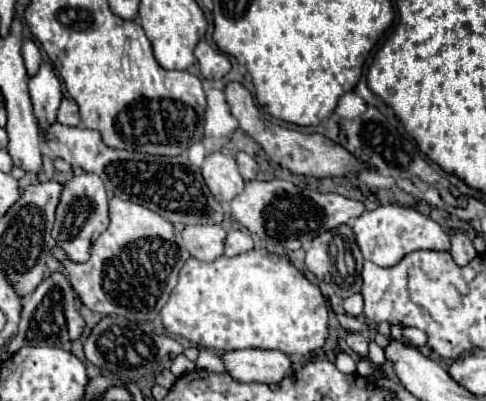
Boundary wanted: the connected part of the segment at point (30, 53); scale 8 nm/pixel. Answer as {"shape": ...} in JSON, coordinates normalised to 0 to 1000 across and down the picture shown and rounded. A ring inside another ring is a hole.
{"shape":[[[47,100],[43,135],[47,135],[47,150],[51,150],[56,185],[60,185],[60,190],[72,185],[72,175],[76,175],[80,160],[84,160],[84,125],[80,125],[80,115],[76,115],[68,100]]]}

